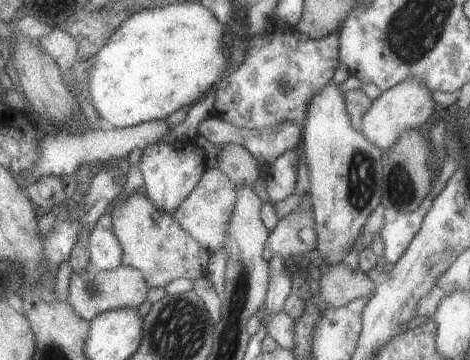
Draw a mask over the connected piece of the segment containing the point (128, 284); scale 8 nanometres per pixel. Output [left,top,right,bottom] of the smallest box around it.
[67,260,149,321]

